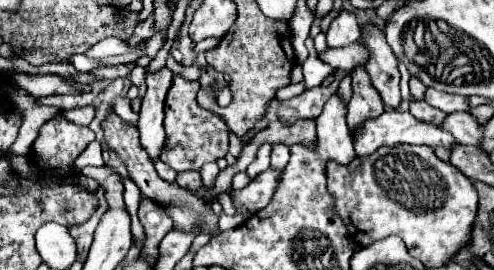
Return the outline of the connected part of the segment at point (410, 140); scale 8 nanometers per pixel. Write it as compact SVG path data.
M391 110L391 112L383 112L375 120L365 122L363 130L357 130L357 138L353 138L353 144L355 144L357 156L365 156L365 154L373 154L381 146L395 146L395 144L425 144L431 148L439 148L439 146L443 146L443 148L451 146L453 148L453 146L457 146L457 140L453 138L451 132L443 130L441 126L417 120L411 112Z

